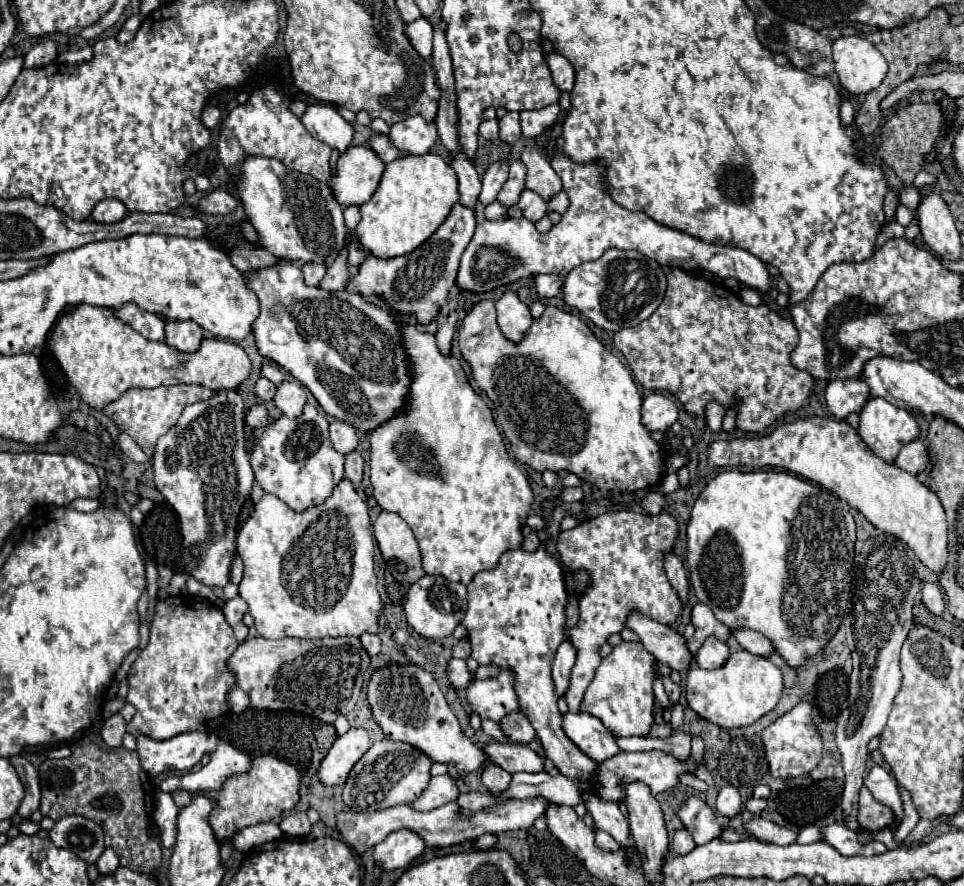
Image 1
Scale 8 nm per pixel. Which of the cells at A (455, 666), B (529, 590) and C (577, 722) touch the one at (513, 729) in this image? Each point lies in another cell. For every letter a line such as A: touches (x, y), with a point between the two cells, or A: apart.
A: apart
B: touches (530, 723)
C: apart

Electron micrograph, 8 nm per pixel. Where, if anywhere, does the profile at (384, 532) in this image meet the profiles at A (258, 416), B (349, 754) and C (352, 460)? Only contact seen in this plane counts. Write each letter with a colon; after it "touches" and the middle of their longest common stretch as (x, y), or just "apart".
A: apart
B: apart
C: apart

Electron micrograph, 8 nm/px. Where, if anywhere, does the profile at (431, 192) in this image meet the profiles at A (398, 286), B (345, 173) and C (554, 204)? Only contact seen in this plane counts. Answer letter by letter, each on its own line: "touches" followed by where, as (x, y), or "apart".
A: touches (418, 245)
B: touches (376, 187)
C: apart

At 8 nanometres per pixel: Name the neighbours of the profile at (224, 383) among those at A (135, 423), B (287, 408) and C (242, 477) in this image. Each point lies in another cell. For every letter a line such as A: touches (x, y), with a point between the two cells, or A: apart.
A: touches (156, 387)
B: apart
C: touches (226, 389)

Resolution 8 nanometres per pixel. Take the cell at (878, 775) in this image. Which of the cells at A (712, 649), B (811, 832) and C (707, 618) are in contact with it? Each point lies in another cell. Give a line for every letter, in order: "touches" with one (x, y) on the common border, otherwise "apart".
A: apart
B: apart
C: apart

